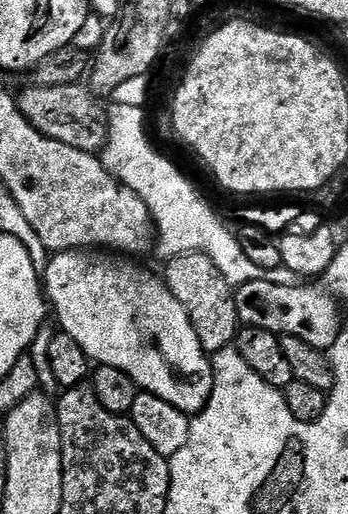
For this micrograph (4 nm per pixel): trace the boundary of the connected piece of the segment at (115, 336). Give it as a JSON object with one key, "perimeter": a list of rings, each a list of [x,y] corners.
{"perimeter":[[[106,251],[56,253],[49,259],[46,269],[44,265],[44,292],[52,306],[53,316],[55,313],[62,324],[61,332],[75,340],[91,362],[99,361],[102,364],[99,366],[106,369],[119,369],[139,390],[155,393],[187,415],[201,413],[210,398],[212,361],[190,326],[184,307],[174,298],[165,280],[133,265],[130,262],[133,260]]]}

